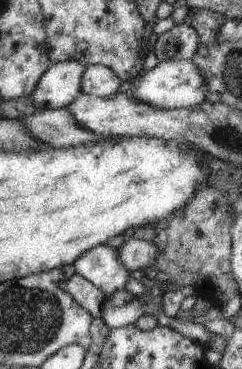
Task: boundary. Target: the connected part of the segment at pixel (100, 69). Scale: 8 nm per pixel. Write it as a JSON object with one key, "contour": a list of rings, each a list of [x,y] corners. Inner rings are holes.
{"contour":[[[89,65],[81,76],[81,93],[97,97],[108,97],[117,92],[123,81],[103,65]]]}

